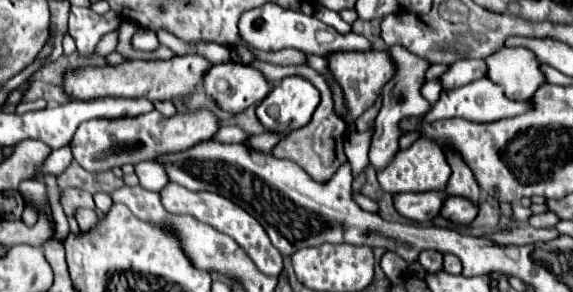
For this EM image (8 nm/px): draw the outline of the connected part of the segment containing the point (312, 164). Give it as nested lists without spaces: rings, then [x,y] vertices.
[[[251,61],[249,65],[255,67],[255,69],[267,79],[267,83],[271,83],[271,85],[279,83],[283,77],[301,75],[303,79],[309,79],[309,81],[319,89],[319,93],[321,93],[319,117],[313,117],[307,127],[303,127],[303,129],[299,129],[299,131],[291,131],[289,135],[285,135],[285,137],[273,147],[271,155],[275,155],[277,159],[295,161],[299,167],[303,167],[303,169],[309,173],[309,177],[313,177],[313,179],[319,181],[319,183],[327,183],[327,181],[335,175],[335,171],[337,171],[343,163],[347,163],[347,155],[345,155],[345,149],[343,149],[343,147],[345,147],[347,123],[345,123],[341,117],[337,117],[337,113],[335,113],[335,109],[333,109],[331,91],[329,91],[329,87],[327,87],[323,75],[317,73],[317,71],[313,71],[313,69],[307,67],[307,65],[303,65],[303,67],[291,67],[291,65],[281,67],[281,65],[271,65],[271,63],[263,63],[263,61]]]

